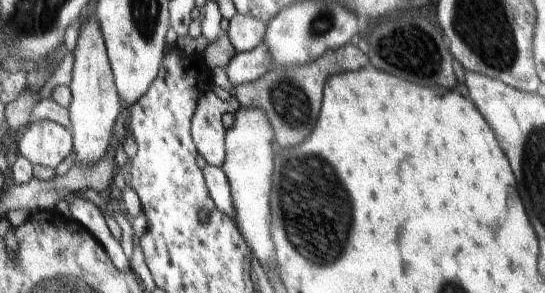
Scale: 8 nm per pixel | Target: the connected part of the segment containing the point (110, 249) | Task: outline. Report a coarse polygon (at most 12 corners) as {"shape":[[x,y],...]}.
{"shape":[[84,196],[67,199],[70,218],[99,243],[120,272],[130,272],[103,213]]}

